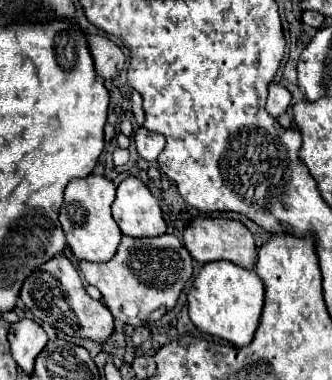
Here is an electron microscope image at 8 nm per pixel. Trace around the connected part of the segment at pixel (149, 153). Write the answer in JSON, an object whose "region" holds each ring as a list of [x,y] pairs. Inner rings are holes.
{"region":[[[139,126],[139,130],[135,132],[135,146],[137,152],[143,160],[157,160],[157,156],[161,154],[163,146],[165,146],[165,136],[147,130],[145,126]]]}

